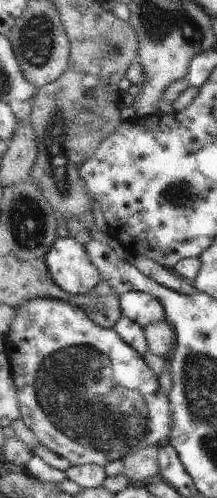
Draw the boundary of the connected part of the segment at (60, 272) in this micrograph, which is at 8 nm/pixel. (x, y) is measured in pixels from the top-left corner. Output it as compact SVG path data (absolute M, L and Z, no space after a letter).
M73 237L57 239L45 256L53 281L67 293L88 295L103 280L99 270L88 258L84 245Z

